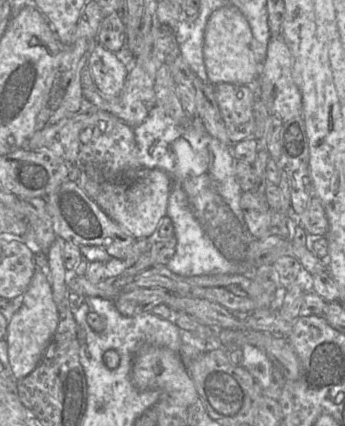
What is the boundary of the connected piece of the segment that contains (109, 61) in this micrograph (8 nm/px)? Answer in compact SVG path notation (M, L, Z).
M96 43L88 56L87 66L100 92L110 96L121 92L128 72L116 53Z

